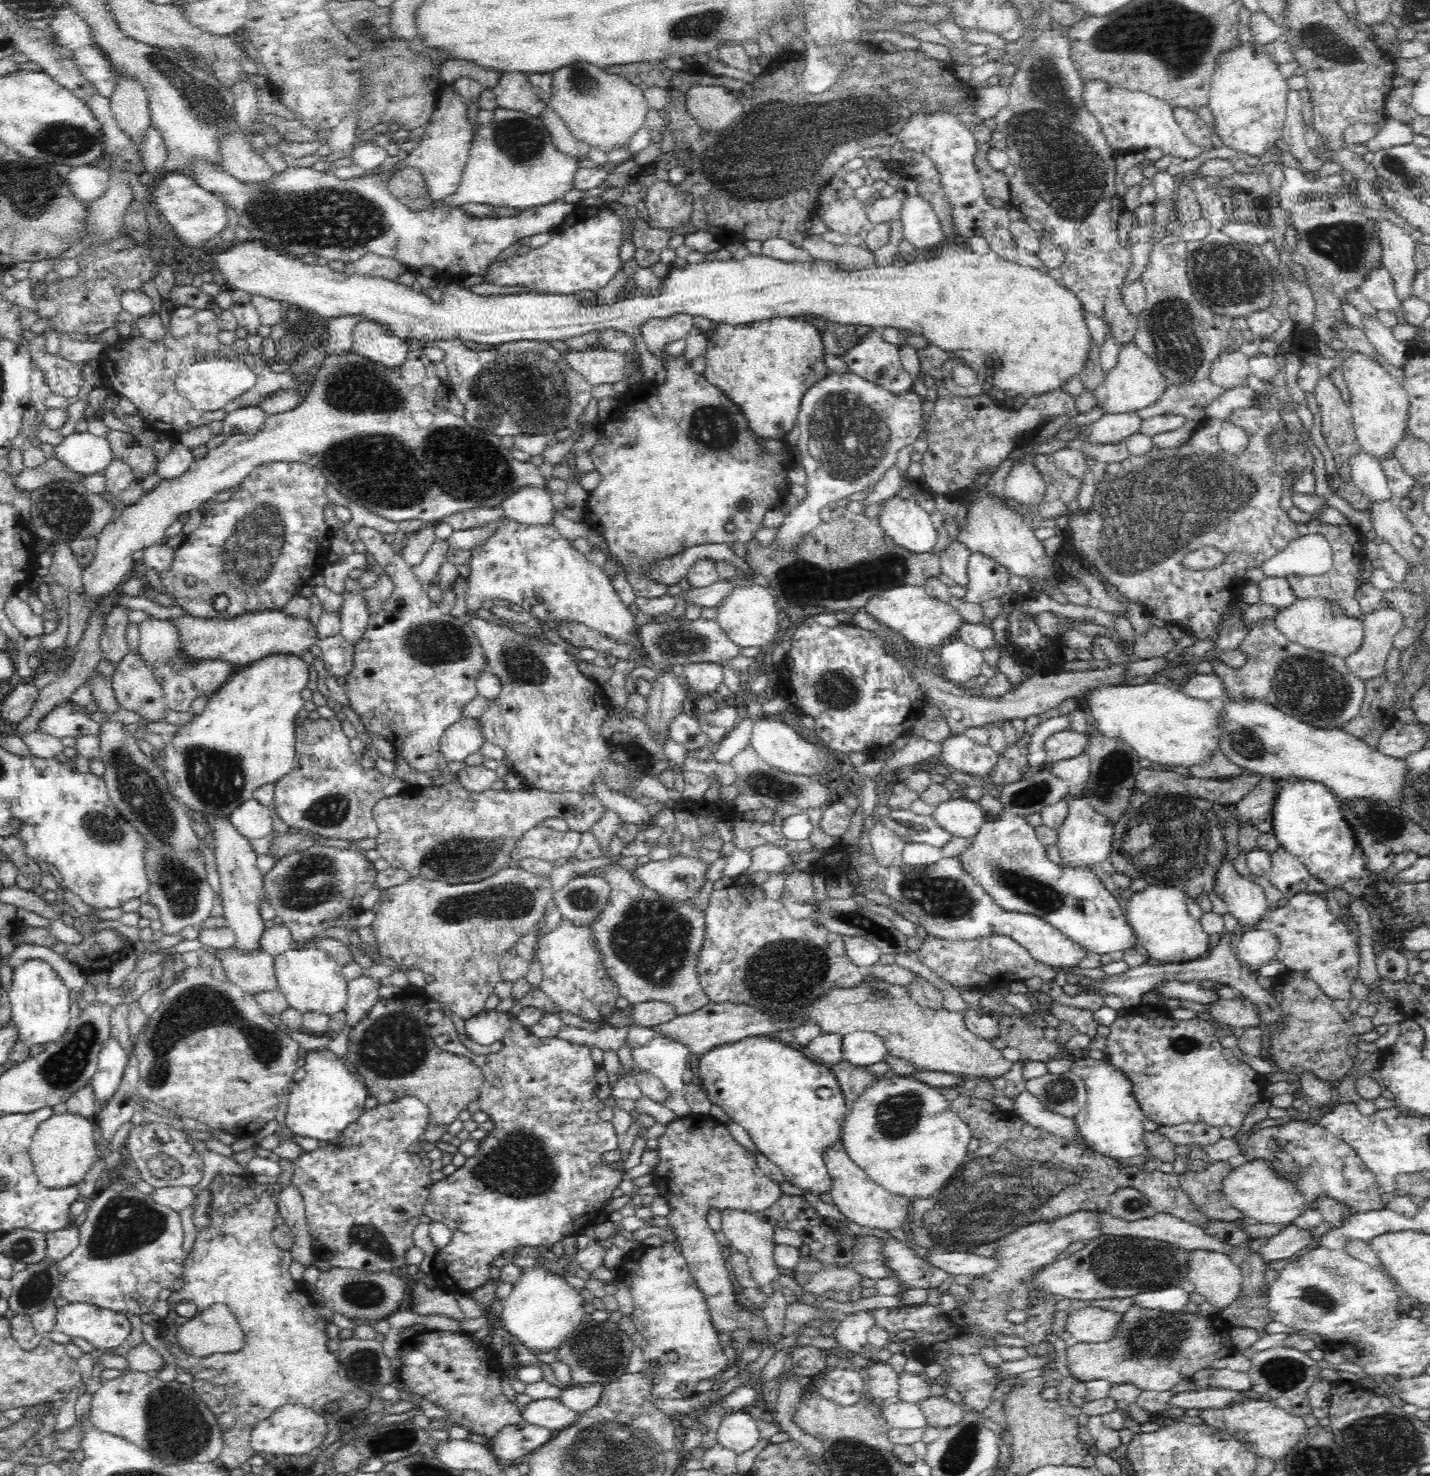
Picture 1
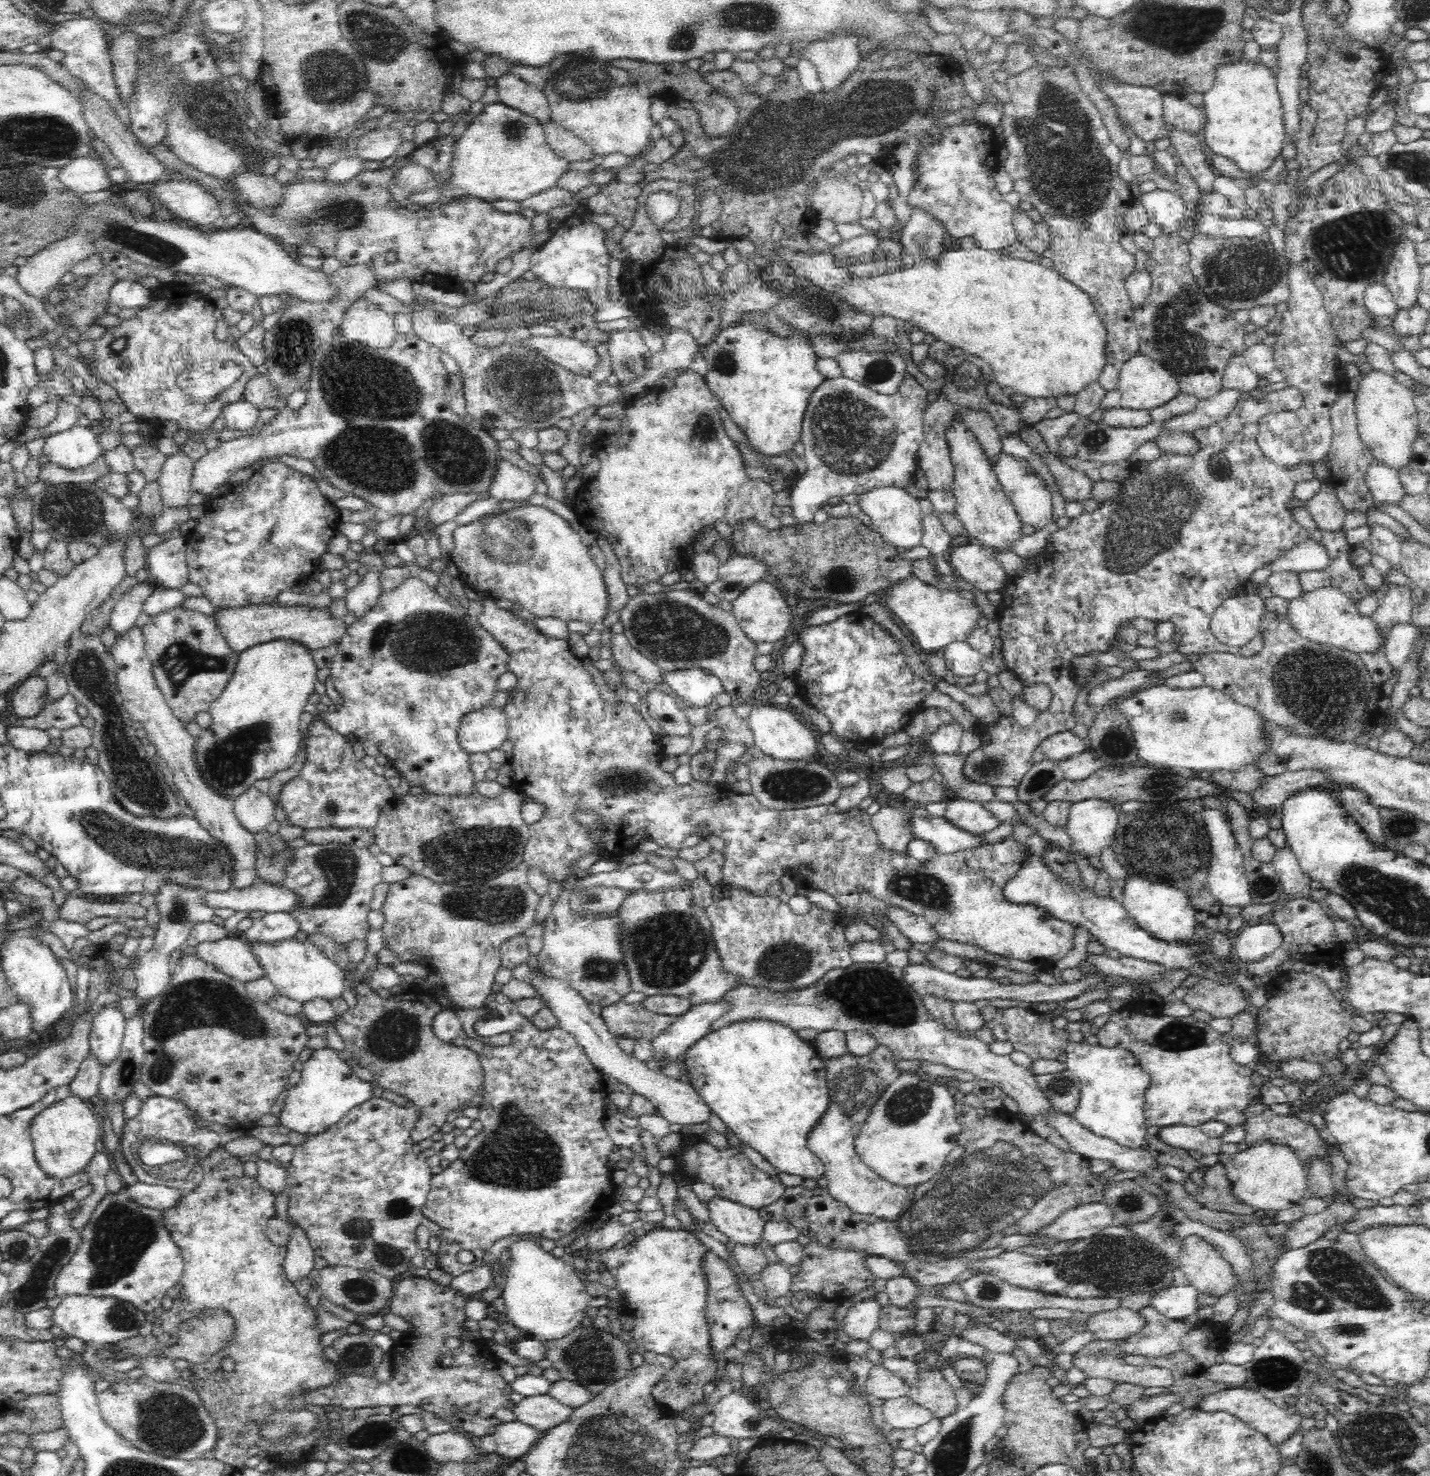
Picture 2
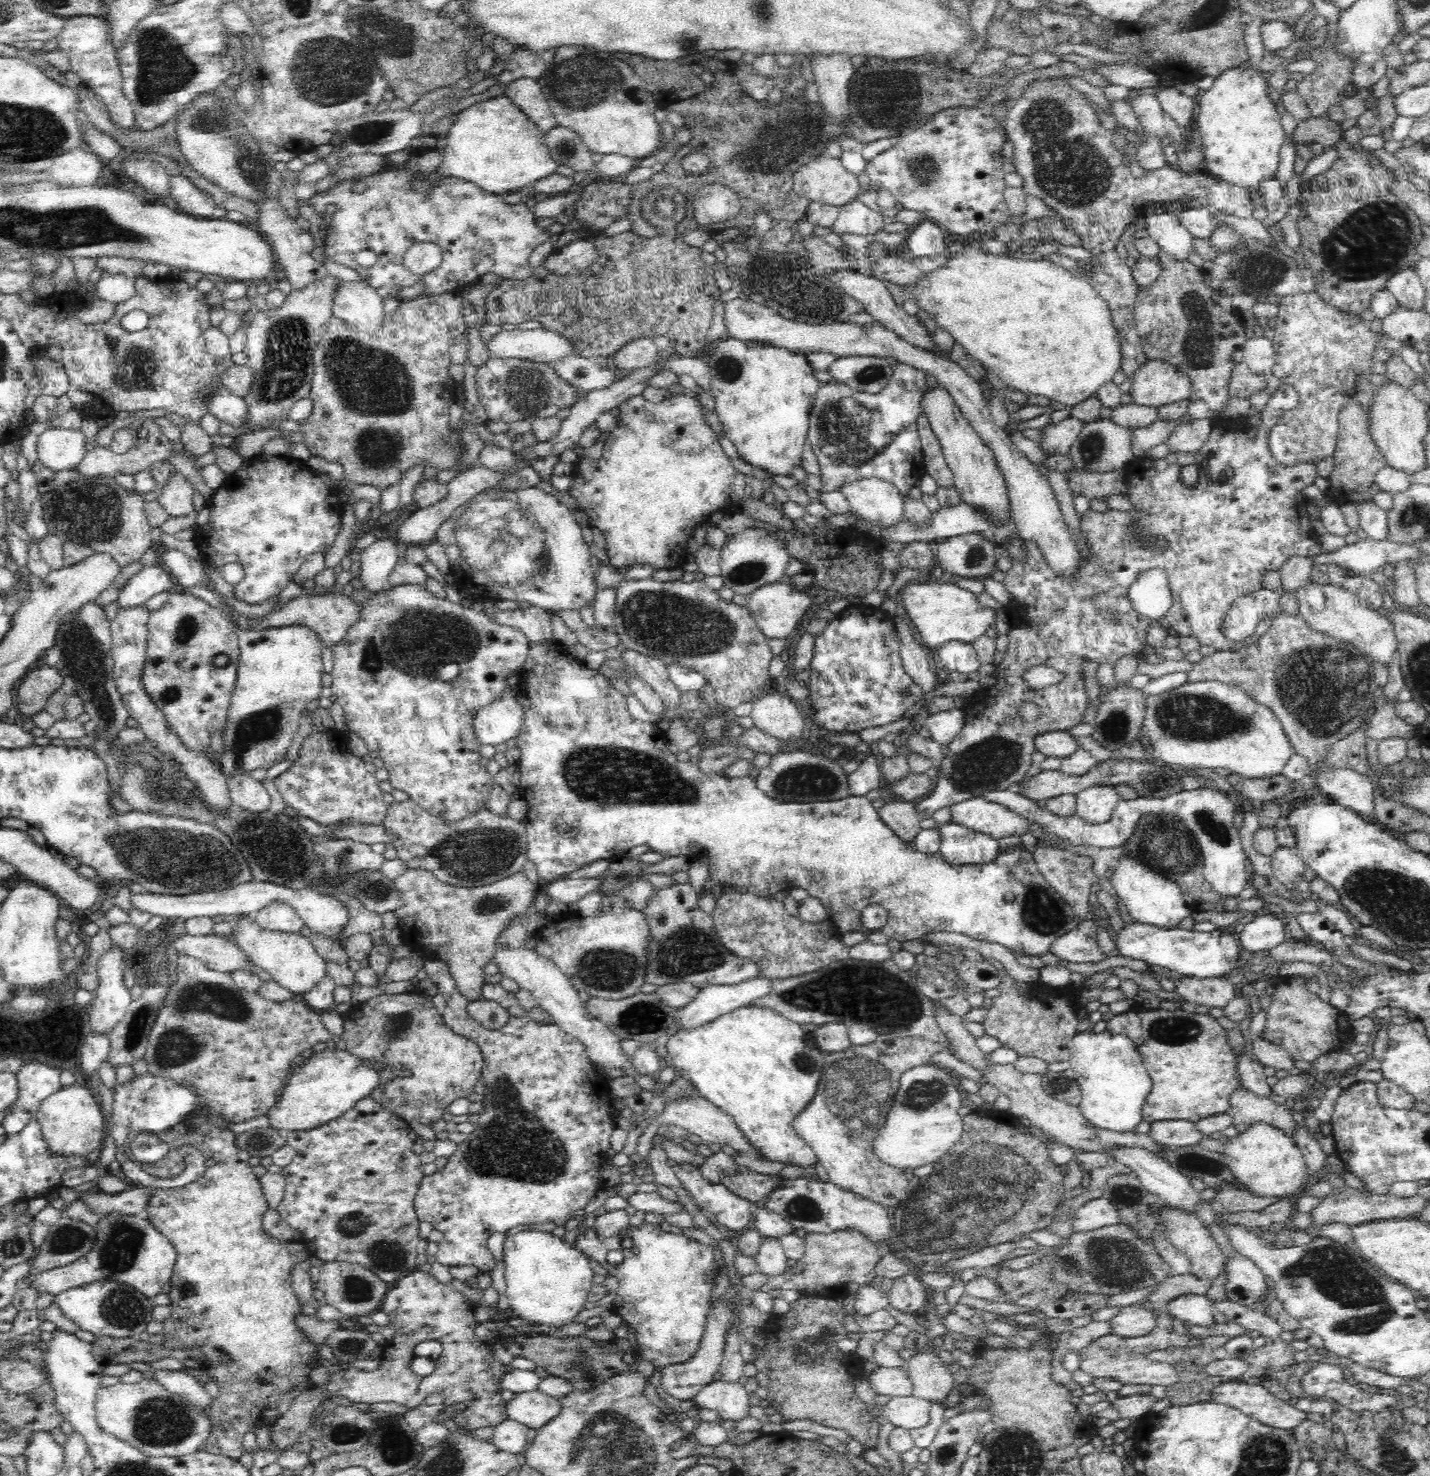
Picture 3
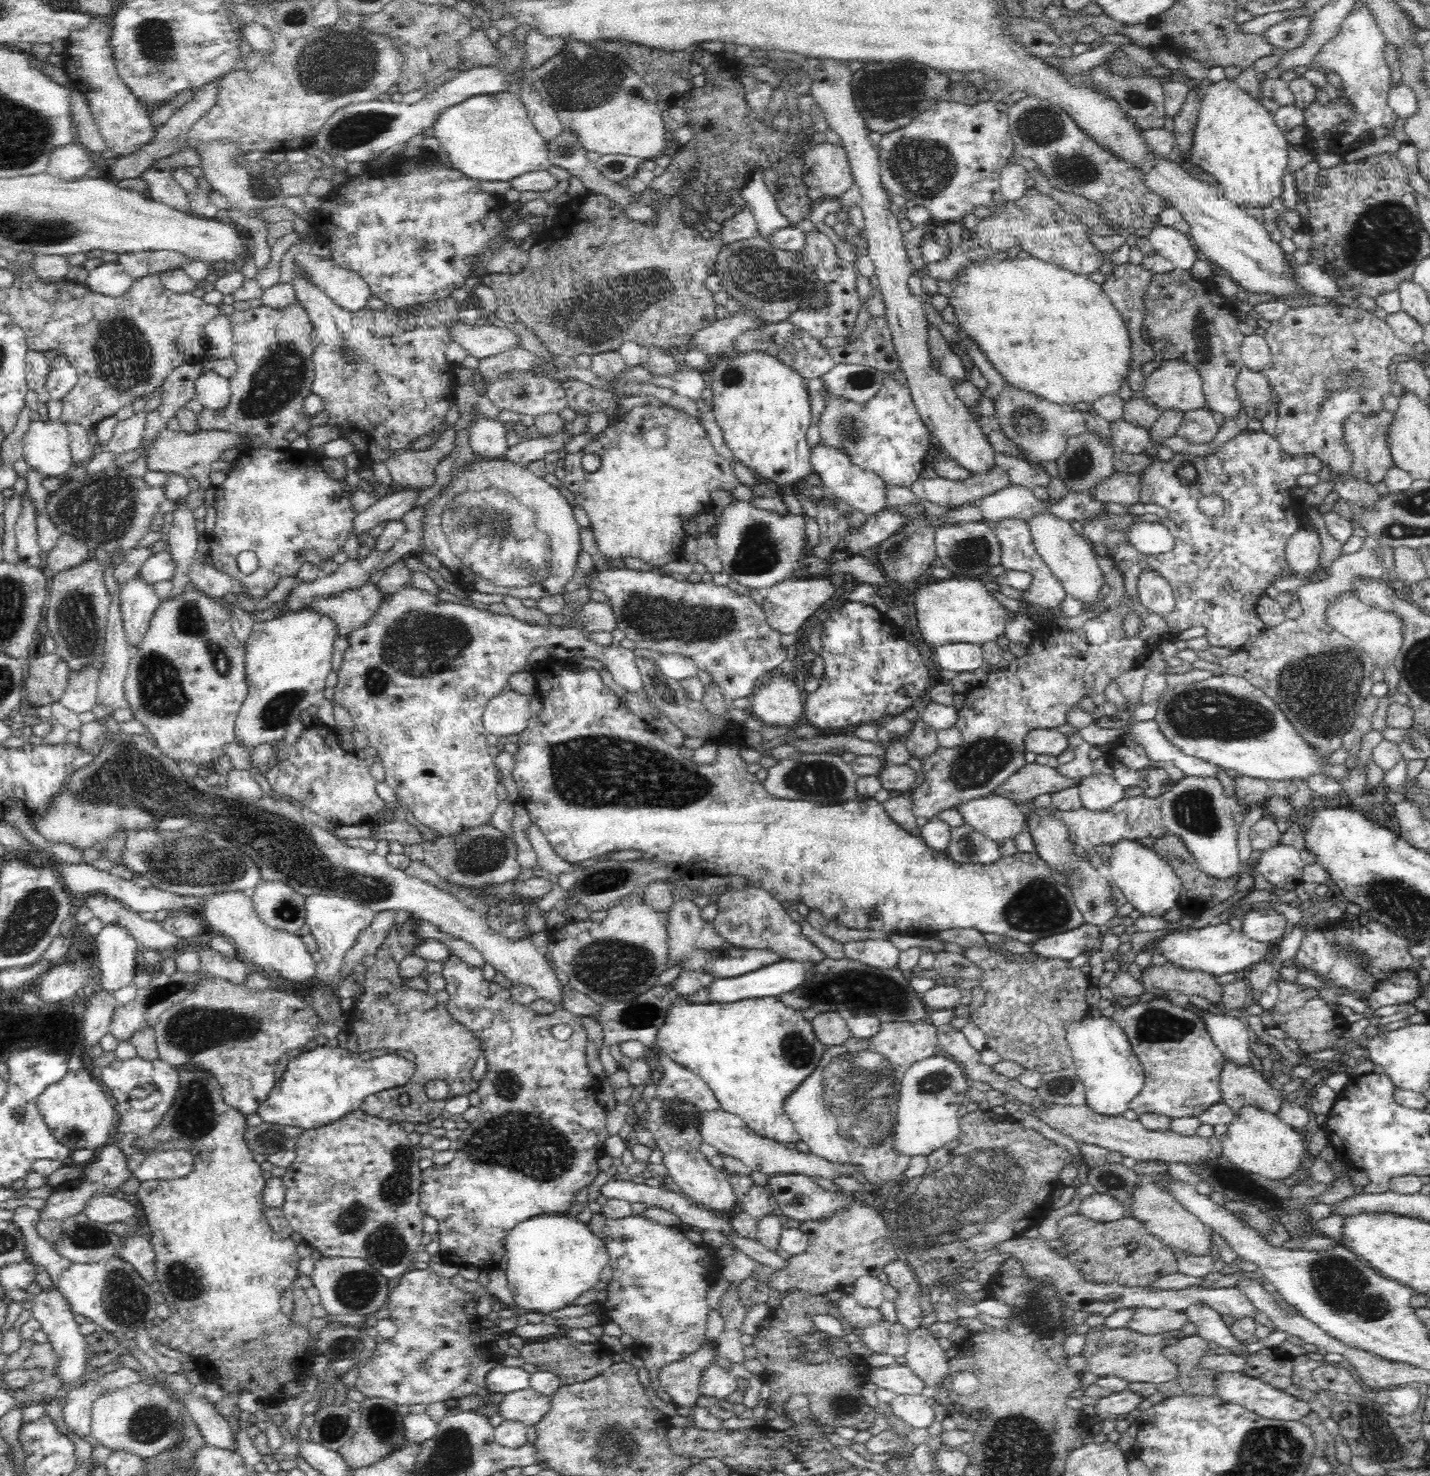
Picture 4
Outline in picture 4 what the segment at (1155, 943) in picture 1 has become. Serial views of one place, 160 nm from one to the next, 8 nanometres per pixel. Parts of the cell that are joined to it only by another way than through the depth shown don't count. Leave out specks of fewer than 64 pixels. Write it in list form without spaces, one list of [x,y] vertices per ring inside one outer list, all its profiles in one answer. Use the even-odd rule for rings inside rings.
[[[1126,840],[1108,849],[1108,866],[1112,876],[1111,884],[1120,888],[1128,904],[1142,916],[1160,918],[1170,912],[1180,900],[1182,890],[1181,879],[1174,873],[1172,867],[1166,864],[1152,849],[1144,847],[1137,841]]]

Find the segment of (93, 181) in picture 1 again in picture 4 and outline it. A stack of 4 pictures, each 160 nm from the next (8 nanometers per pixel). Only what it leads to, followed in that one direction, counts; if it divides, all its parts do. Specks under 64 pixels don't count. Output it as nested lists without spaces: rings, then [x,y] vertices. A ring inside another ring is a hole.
[[[71,143],[53,151],[46,173],[62,181],[80,181],[86,179],[93,167],[90,152],[77,143]]]

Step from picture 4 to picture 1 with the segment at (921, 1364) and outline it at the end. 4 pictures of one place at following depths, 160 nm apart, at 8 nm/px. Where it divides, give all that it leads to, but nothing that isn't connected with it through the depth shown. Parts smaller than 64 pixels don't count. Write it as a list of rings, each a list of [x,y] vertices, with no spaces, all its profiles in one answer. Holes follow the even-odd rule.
[[[930,1396],[928,1400],[920,1402],[927,1420],[927,1426],[944,1430],[958,1422],[962,1422],[964,1411],[960,1405],[952,1402],[946,1396]]]

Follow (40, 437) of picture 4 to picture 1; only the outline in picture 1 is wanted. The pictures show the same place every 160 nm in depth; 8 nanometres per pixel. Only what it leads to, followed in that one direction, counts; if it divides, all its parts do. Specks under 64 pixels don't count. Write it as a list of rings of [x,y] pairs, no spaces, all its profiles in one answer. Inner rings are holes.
[[[89,431],[76,432],[55,446],[53,455],[72,472],[89,477],[104,474],[115,460],[110,441],[106,437],[92,435]]]

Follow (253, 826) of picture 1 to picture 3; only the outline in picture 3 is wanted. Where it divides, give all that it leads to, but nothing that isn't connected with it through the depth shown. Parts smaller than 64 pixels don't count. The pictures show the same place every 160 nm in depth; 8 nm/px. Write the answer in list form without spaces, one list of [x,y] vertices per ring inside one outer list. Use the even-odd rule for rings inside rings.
[[[248,774],[227,780],[233,806],[250,814],[262,814],[270,808],[268,790]]]

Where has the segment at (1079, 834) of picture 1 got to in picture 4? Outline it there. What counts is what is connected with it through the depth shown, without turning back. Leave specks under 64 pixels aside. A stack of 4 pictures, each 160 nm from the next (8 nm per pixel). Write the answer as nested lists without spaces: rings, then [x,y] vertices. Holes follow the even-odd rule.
[[[1093,773],[1080,782],[1079,797],[1083,807],[1090,812],[1104,812],[1124,796],[1126,790],[1110,774]]]

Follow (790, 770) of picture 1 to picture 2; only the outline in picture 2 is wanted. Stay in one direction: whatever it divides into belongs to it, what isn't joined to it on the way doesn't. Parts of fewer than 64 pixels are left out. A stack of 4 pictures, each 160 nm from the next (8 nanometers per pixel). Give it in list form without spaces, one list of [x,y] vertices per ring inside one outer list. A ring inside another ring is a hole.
[[[772,703],[758,707],[753,706],[748,720],[750,730],[754,733],[753,746],[756,746],[764,756],[769,756],[776,760],[820,761],[818,742],[816,742],[810,730],[797,720],[797,717],[794,715],[794,710],[792,711],[790,706],[776,706]]]

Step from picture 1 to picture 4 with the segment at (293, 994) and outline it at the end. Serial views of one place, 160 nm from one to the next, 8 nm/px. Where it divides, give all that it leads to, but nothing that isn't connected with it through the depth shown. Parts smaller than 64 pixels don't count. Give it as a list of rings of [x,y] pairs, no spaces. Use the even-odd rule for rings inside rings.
[[[246,892],[212,894],[206,897],[206,906],[199,915],[212,934],[228,938],[235,946],[236,957],[244,965],[258,969],[265,974],[274,974],[296,984],[313,985],[317,963],[300,934],[277,931],[266,926],[257,915],[253,902]]]

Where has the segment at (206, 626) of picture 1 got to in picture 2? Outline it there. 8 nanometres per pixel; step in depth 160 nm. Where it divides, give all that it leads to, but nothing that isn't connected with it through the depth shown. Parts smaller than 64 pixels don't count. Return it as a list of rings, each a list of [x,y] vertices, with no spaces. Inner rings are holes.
[[[248,605],[241,608],[223,609],[214,616],[218,637],[226,642],[228,648],[236,655],[242,654],[254,646],[270,642],[297,642],[308,651],[328,648],[330,644],[340,641],[348,626],[341,618],[333,618],[330,608],[316,610],[310,606]]]

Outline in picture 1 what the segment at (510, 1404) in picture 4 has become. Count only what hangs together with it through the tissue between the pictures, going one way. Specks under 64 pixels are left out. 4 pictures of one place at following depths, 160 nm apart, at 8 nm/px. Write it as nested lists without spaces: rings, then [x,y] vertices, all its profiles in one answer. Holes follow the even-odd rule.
[[[538,1400],[524,1406],[521,1415],[522,1420],[530,1424],[558,1432],[574,1424],[581,1413],[568,1408],[560,1400]]]

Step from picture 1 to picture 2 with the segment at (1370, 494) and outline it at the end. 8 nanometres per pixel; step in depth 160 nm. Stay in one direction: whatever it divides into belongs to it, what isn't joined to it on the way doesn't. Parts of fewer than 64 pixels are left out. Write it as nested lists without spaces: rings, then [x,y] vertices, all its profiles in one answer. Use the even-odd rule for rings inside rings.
[[[1376,459],[1366,469],[1365,483],[1372,493],[1374,505],[1382,502],[1399,504],[1405,496],[1397,469],[1386,466]]]

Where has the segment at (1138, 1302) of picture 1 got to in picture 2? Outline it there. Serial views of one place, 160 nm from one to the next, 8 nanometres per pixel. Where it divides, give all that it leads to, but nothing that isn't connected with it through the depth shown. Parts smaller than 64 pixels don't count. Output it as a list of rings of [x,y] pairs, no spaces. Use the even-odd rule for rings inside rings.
[[[1172,1284],[1152,1295],[1149,1310],[1157,1310],[1172,1320],[1182,1321],[1198,1310],[1199,1294],[1192,1285]]]

